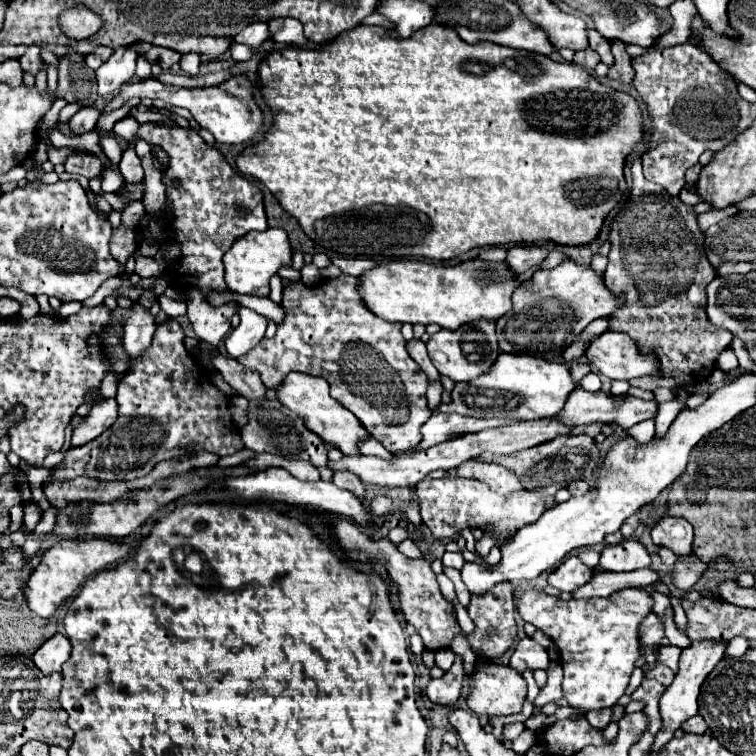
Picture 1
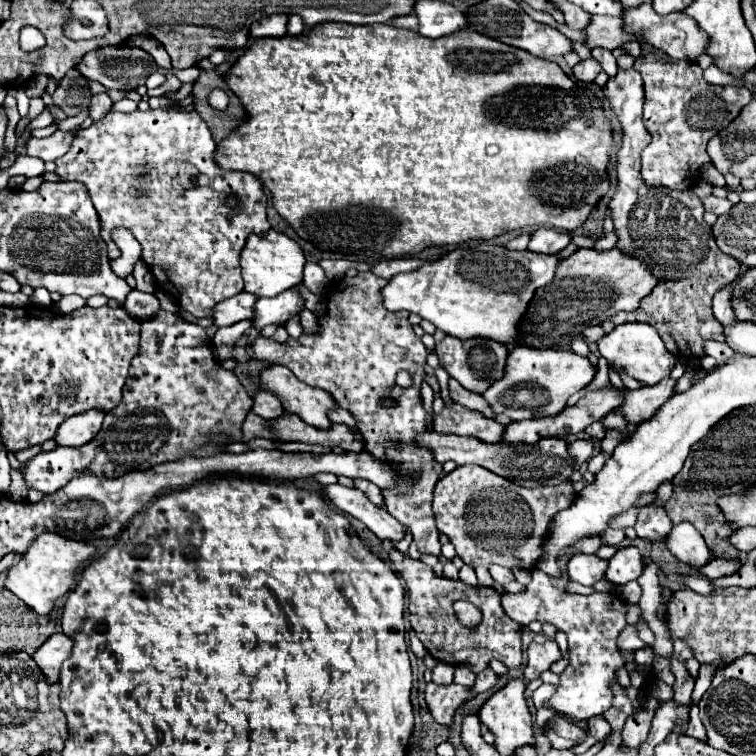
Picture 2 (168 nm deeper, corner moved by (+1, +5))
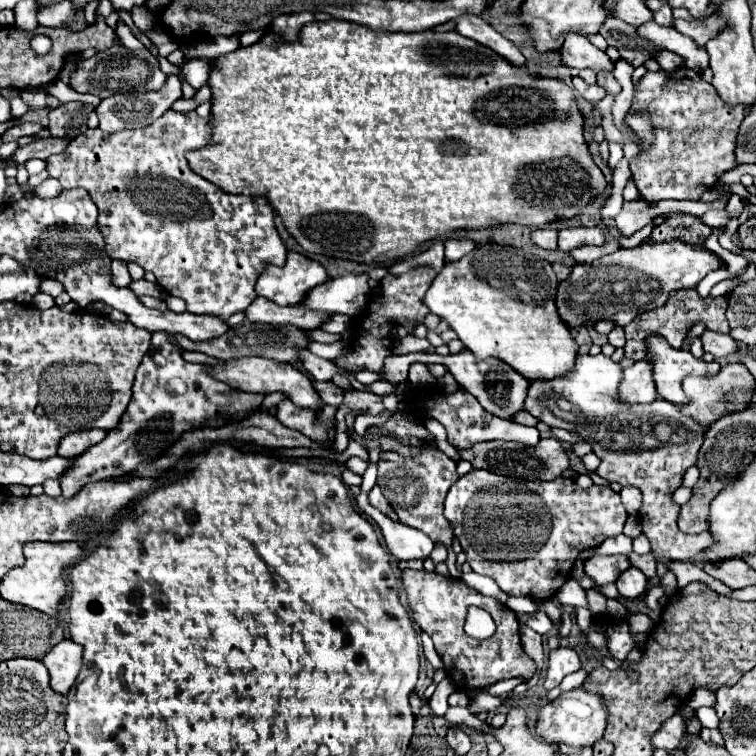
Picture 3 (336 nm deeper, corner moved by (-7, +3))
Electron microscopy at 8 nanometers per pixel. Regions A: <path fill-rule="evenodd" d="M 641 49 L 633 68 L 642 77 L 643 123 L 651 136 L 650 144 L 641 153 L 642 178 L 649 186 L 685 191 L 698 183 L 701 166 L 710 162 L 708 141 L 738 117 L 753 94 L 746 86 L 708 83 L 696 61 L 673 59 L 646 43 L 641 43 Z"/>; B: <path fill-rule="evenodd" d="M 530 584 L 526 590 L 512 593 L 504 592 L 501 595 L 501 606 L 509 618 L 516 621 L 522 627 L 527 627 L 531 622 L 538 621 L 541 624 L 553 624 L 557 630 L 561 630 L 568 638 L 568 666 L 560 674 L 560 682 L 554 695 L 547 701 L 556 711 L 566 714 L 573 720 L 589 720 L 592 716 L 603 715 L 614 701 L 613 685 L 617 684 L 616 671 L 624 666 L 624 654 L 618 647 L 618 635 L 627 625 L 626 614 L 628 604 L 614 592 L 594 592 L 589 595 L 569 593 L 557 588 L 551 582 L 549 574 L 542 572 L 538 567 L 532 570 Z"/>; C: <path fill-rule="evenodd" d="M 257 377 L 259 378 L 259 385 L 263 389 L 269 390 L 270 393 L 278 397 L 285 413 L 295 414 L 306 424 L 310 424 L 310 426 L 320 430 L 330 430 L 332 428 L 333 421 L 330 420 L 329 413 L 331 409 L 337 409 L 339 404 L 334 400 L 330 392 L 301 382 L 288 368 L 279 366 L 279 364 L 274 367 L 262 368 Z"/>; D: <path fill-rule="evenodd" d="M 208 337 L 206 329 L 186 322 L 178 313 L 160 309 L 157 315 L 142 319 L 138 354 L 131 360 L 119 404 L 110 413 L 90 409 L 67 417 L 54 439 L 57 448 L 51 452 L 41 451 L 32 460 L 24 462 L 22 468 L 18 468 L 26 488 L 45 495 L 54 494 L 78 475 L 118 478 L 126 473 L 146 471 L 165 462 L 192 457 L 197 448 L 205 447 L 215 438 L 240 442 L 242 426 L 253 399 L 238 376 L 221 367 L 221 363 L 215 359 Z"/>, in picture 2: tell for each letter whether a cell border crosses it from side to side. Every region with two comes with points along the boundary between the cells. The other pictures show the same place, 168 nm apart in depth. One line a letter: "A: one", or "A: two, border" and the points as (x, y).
A: one
B: one
C: one
D: two, border (105, 413), (100, 429), (92, 439), (81, 445), (58, 446)

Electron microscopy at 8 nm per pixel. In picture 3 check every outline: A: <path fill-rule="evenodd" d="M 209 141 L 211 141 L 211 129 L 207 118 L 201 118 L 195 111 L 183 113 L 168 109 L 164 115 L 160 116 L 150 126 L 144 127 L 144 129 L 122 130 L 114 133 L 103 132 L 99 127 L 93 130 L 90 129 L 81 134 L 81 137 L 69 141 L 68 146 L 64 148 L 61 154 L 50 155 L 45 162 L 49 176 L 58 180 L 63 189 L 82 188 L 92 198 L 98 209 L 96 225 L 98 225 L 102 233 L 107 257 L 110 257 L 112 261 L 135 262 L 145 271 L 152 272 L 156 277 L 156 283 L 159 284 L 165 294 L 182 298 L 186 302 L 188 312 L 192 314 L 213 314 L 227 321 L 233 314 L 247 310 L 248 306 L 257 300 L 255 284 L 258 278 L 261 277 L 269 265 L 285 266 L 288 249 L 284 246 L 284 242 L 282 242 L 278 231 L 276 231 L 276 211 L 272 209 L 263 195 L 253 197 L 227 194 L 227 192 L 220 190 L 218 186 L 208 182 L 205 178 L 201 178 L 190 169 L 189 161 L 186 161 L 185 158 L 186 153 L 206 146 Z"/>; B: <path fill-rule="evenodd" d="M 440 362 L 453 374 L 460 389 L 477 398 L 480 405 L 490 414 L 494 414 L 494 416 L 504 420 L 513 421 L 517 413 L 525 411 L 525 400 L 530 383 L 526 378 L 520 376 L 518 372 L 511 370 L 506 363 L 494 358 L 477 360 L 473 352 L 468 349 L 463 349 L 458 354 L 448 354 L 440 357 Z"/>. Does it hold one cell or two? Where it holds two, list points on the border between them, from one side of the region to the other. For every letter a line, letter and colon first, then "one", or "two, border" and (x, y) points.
A: one
B: one

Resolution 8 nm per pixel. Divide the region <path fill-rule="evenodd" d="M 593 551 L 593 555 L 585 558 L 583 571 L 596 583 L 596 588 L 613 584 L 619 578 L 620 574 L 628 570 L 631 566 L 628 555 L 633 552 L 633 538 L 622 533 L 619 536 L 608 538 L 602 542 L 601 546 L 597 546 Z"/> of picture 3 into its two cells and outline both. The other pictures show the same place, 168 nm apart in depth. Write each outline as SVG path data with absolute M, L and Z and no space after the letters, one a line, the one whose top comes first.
M622 533L619 536L608 538L593 551L599 555L630 555L633 552L633 538Z
M593 555L585 558L583 571L596 583L596 588L613 584L631 566L628 555Z

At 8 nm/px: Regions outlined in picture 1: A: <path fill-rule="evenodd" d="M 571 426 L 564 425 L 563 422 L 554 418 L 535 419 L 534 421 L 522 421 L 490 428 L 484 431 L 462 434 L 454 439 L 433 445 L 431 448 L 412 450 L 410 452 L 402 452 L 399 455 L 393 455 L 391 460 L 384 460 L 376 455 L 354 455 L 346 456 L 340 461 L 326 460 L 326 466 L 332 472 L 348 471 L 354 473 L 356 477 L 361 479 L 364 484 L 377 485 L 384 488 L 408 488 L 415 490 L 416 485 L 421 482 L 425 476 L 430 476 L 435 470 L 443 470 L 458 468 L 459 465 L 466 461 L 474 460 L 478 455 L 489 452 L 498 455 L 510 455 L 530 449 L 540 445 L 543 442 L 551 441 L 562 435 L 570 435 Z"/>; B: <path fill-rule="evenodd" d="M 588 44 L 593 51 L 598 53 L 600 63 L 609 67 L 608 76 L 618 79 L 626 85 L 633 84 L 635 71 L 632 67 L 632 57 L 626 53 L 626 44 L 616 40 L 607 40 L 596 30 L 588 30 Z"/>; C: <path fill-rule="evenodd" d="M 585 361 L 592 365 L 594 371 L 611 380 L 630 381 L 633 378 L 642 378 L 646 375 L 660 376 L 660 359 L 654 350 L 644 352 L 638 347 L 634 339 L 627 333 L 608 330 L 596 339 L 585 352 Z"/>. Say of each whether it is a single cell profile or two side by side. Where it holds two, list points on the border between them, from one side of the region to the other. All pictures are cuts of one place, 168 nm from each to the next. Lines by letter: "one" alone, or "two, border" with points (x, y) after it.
A: one
B: two, border (611, 41), (610, 48), (613, 55), (613, 64), (609, 67)
C: one

